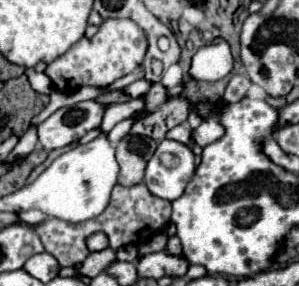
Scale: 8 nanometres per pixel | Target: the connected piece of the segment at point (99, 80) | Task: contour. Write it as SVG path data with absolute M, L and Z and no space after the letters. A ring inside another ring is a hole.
M108 19L100 25L98 33L92 39L82 37L76 45L72 45L62 57L54 59L46 67L46 75L52 79L54 87L62 93L76 91L82 85L110 85L116 79L132 73L146 55L146 37L130 19Z

